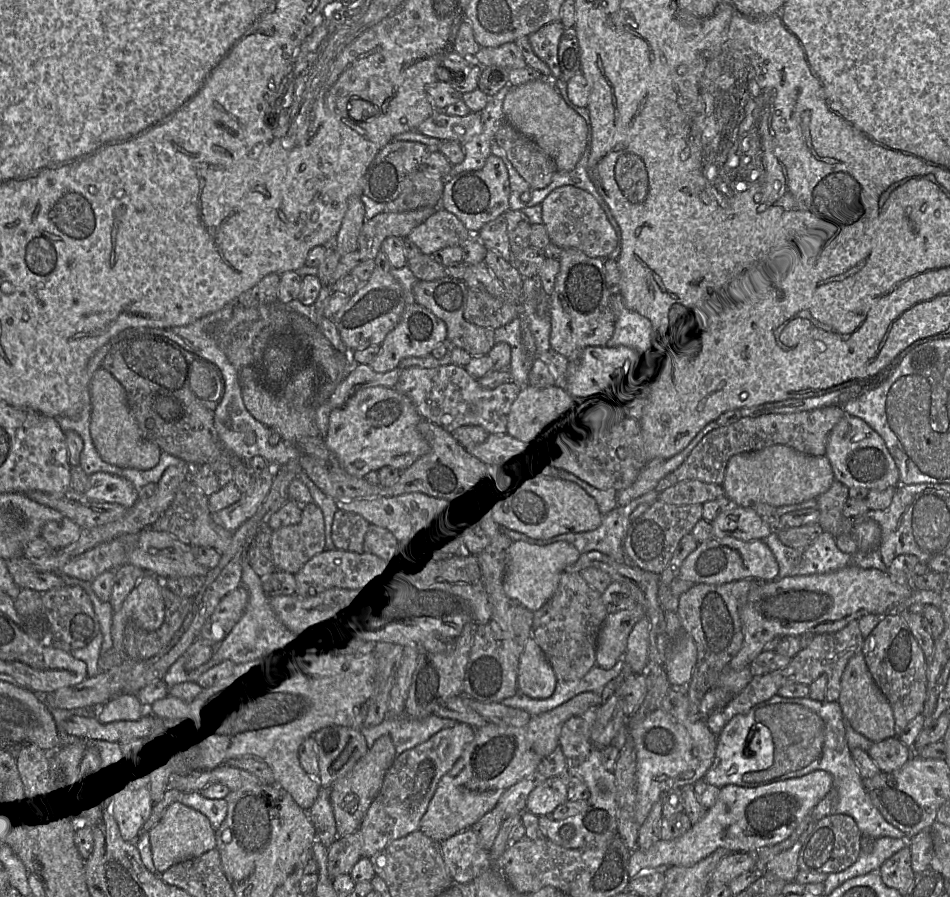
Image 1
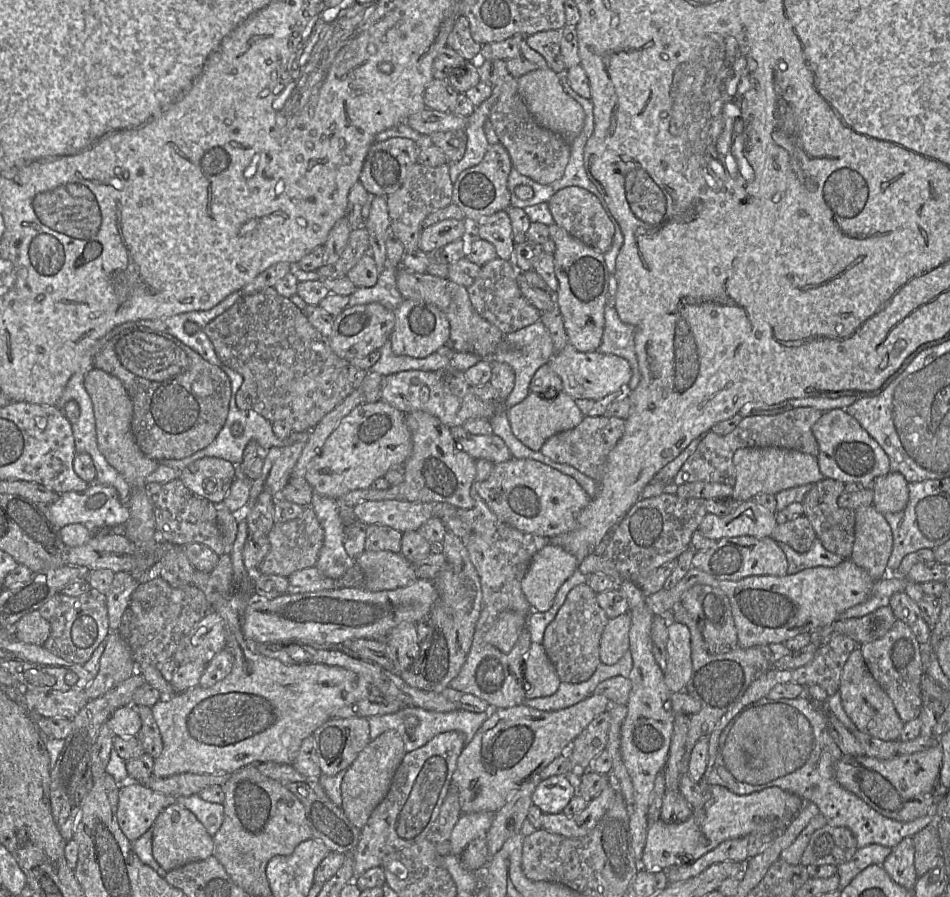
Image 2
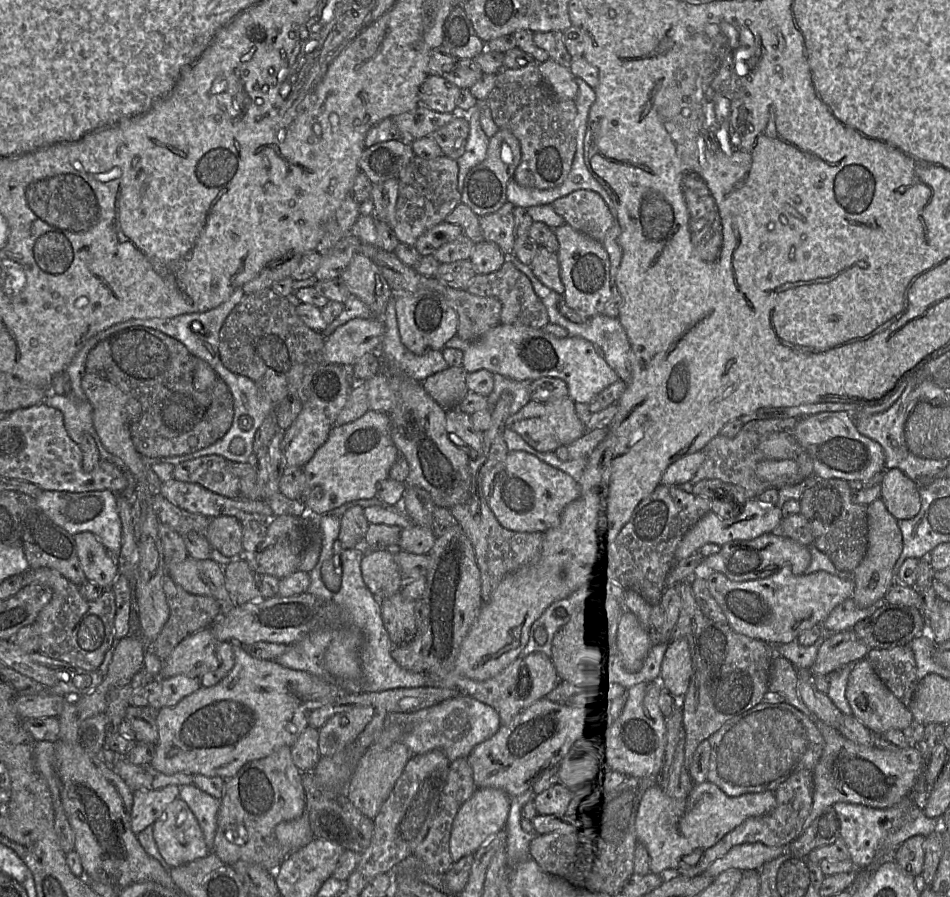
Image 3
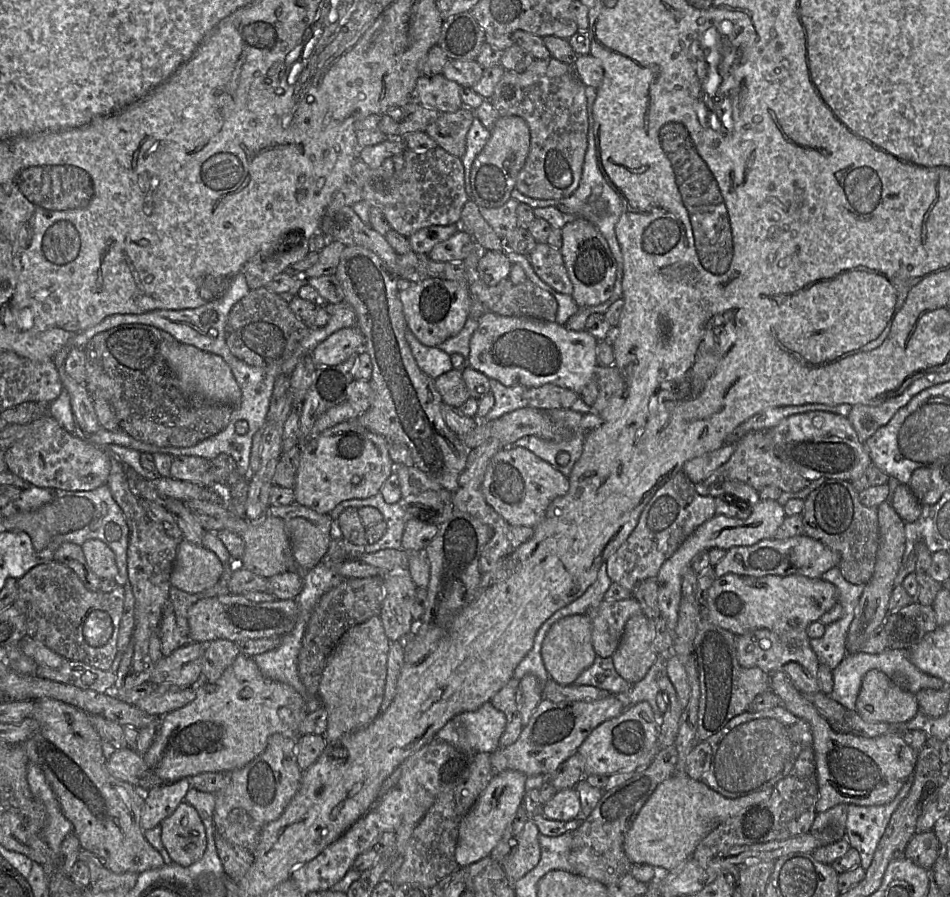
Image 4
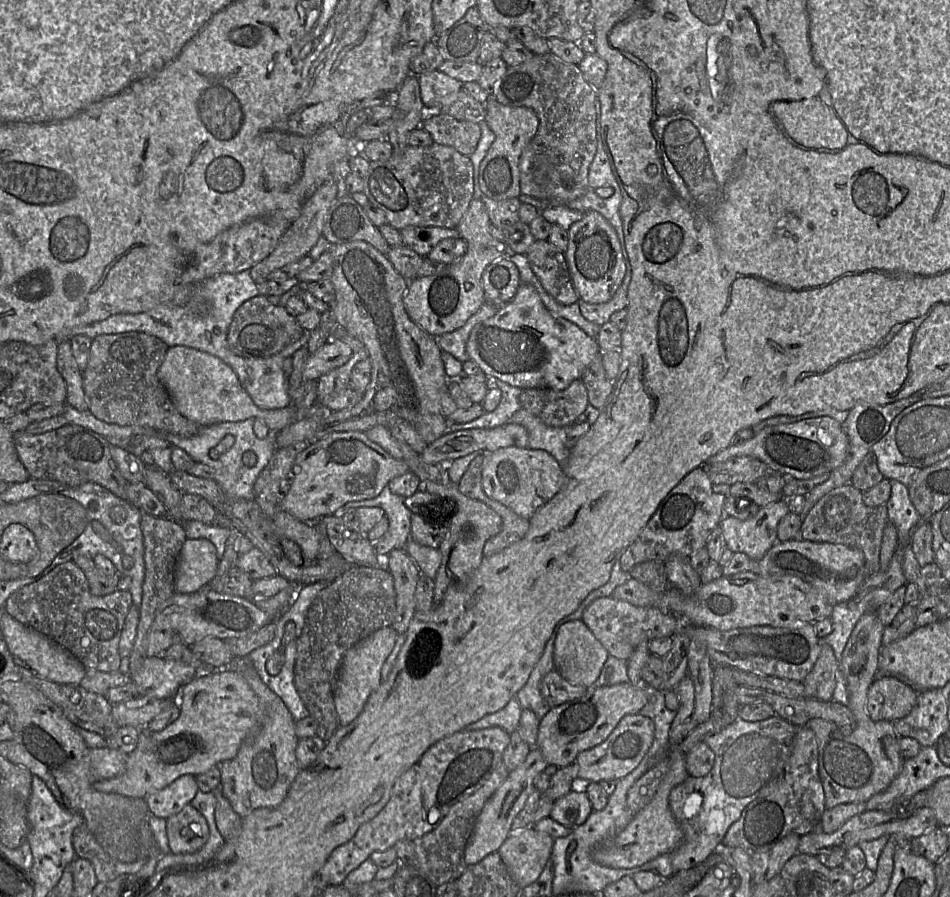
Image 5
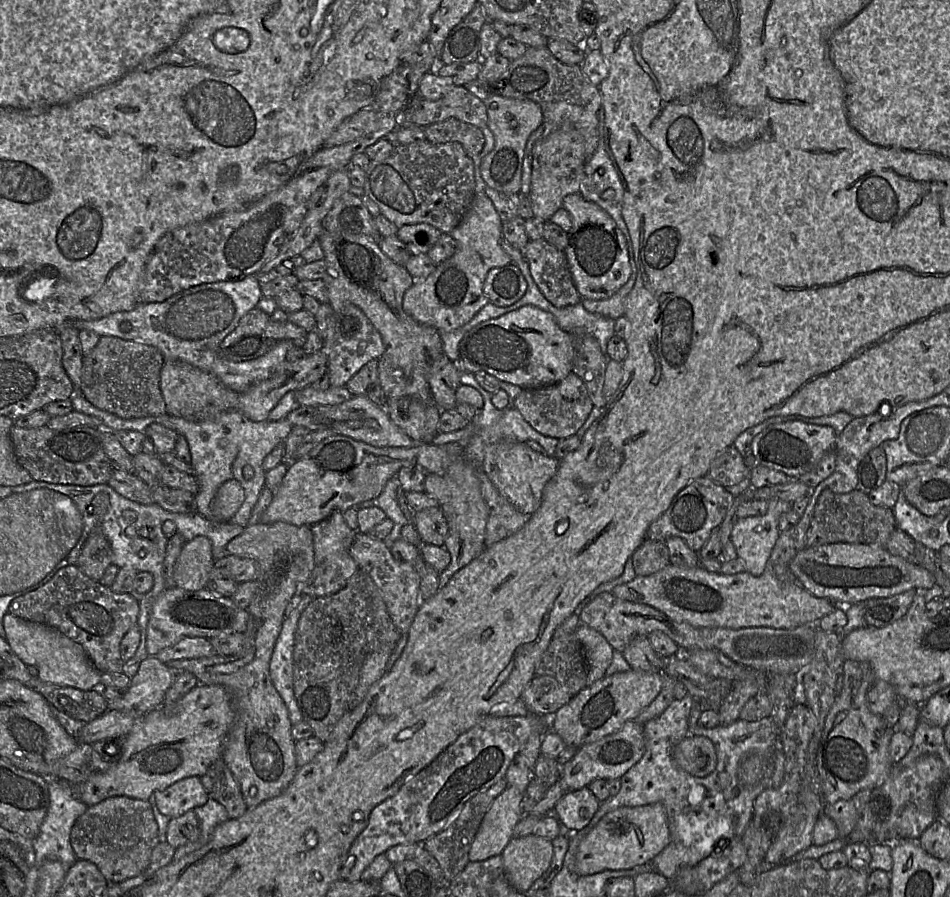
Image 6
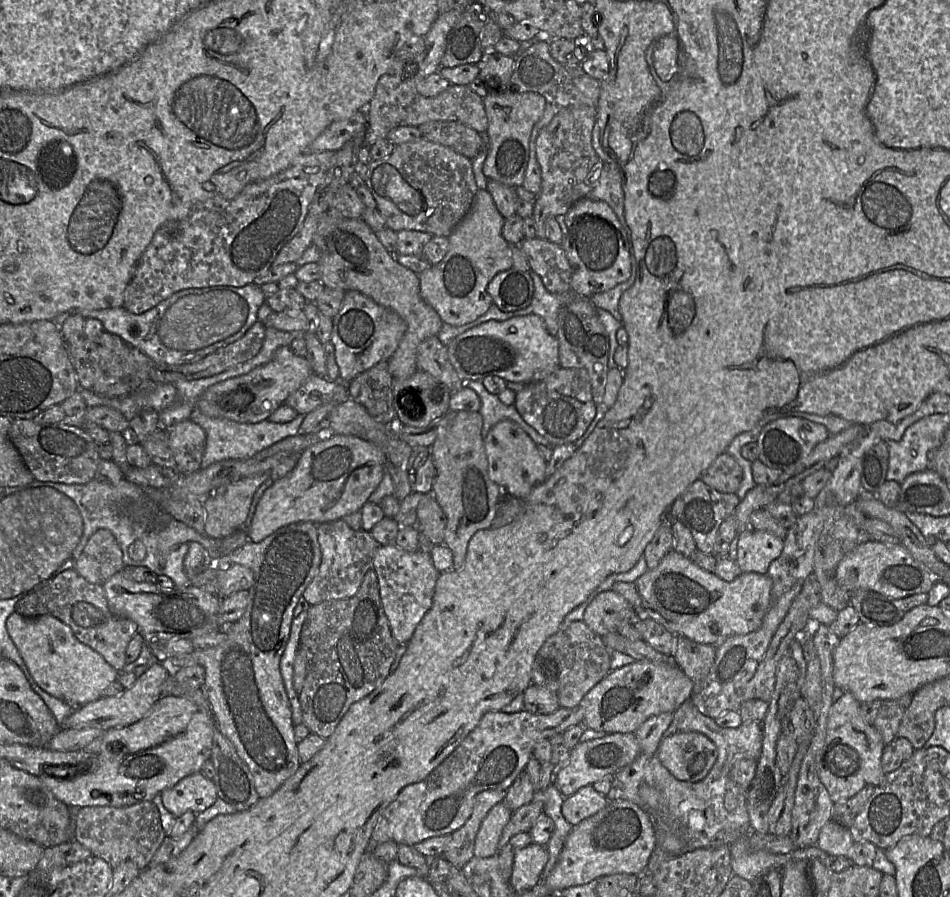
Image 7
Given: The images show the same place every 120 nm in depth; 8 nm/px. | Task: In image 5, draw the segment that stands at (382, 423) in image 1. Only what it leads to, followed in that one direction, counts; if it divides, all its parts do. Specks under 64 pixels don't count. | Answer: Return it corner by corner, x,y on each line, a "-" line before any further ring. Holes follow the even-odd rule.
333,432
311,443
299,453
290,472
290,489
278,506
303,522
316,522
320,518
335,514
347,502
376,498
395,477
409,472
408,465
393,458
378,444
372,442
365,432

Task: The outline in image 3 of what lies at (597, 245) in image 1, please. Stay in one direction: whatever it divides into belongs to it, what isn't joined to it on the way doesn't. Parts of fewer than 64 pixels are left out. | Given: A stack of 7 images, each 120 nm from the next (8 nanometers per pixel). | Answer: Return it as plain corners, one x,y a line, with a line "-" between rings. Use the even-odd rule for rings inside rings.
579,189
551,203
566,224
602,242
613,225
613,217
603,198
592,190

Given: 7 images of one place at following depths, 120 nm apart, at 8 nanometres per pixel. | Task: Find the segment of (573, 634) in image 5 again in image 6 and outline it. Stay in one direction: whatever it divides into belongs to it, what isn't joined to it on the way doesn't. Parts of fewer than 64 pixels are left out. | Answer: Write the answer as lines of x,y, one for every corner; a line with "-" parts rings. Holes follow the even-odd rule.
580,624
575,635
580,641
587,664
587,685
605,677
610,666
614,649
607,639
598,631
585,624

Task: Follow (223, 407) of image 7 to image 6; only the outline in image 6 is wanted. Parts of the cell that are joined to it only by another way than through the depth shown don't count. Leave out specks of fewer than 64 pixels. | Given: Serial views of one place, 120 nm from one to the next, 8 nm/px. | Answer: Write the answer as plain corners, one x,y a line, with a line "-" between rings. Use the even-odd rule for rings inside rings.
325,350
305,355
294,362
284,361
279,364
274,375
264,381
252,385
246,391
239,393
236,410
244,414
254,422
261,422
268,419
271,410
278,404
281,398
289,391
296,391
310,386
326,371
328,355

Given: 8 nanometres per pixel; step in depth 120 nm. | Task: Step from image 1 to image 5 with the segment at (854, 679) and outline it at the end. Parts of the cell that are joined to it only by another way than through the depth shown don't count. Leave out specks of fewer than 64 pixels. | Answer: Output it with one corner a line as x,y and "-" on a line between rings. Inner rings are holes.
880,674
867,693
867,711
874,721
894,722
907,716
917,702
919,692
894,675

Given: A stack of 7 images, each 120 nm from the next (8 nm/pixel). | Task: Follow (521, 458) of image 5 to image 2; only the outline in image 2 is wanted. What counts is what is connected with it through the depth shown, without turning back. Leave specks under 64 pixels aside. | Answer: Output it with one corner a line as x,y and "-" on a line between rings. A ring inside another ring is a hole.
517,459
494,464
490,476
477,485
477,495
503,523
525,533
552,538
577,526
577,518
591,498
579,483
546,464

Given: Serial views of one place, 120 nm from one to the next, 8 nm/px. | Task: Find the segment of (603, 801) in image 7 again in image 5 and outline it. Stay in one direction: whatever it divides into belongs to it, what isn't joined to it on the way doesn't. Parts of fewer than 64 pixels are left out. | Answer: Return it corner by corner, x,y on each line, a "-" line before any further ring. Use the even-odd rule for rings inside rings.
583,784
573,787
567,794
553,801
550,817
573,830
583,824
593,811

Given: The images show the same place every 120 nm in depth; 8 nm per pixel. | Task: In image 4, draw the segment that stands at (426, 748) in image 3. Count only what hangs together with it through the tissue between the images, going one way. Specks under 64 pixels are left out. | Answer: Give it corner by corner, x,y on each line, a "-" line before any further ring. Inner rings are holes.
486,702
477,710
451,718
437,732
435,741
448,742
474,753
492,753
499,748
506,722
505,714

